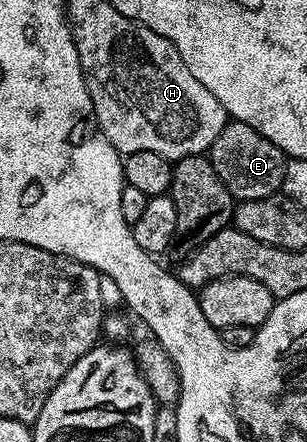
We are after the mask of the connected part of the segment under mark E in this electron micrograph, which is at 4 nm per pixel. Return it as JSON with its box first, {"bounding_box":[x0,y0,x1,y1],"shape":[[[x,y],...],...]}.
{"bounding_box":[209,120,287,201],"shape":[[[230,120],[211,144],[209,160],[226,189],[237,201],[269,198],[282,190],[287,167],[286,154],[248,124]]]}

